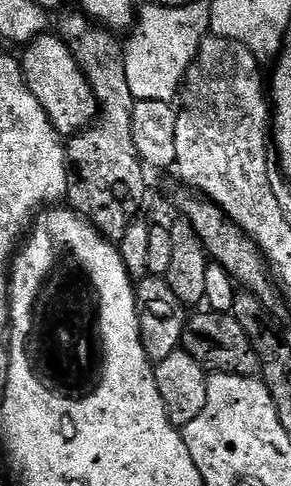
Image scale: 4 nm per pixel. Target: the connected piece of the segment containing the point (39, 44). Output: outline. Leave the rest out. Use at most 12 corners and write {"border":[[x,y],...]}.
{"border":[[47,31],[20,64],[36,103],[66,139],[98,100],[70,48]]}

